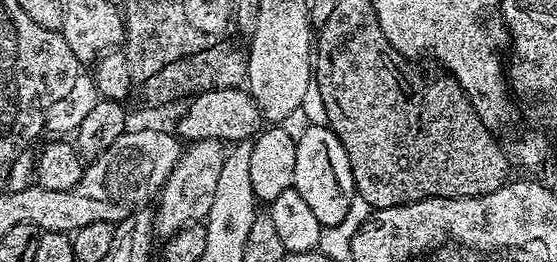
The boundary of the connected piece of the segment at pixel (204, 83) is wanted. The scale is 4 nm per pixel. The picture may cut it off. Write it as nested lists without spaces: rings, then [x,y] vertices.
[[[230,41],[220,42],[208,49],[203,49],[182,57],[158,71],[153,77],[140,85],[142,97],[150,107],[166,105],[178,99],[190,99],[210,90],[235,89],[243,86],[247,80],[247,54]]]

